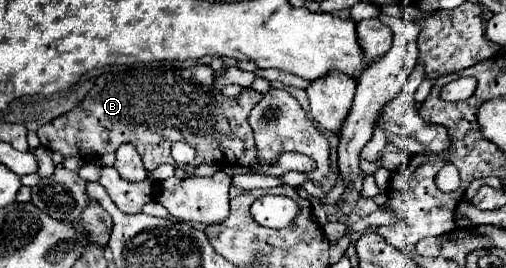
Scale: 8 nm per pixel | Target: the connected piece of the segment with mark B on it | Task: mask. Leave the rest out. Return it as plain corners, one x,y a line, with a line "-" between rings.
140,65
132,67
128,71
118,73
104,73
94,83
94,93
86,95
80,105
76,105
72,111
52,119
50,123
42,125
36,133
40,137
42,147
50,151
58,151
64,157
80,157
80,159
92,159
102,157
104,153
114,153
122,143
132,143
142,161
146,171
154,171
162,163
172,163
170,147
174,141
186,141
196,149
196,161
198,163
240,163
240,165
252,165
256,167
260,157
256,157
256,145
254,145
254,133
248,125
248,115
252,107
260,101
260,93
254,89
244,89
242,95
234,99
226,99
220,91
212,87
214,71
208,65
194,65
194,67
172,67
160,69
154,65

